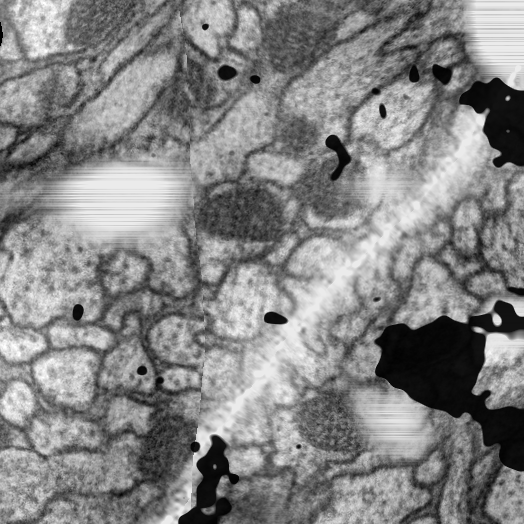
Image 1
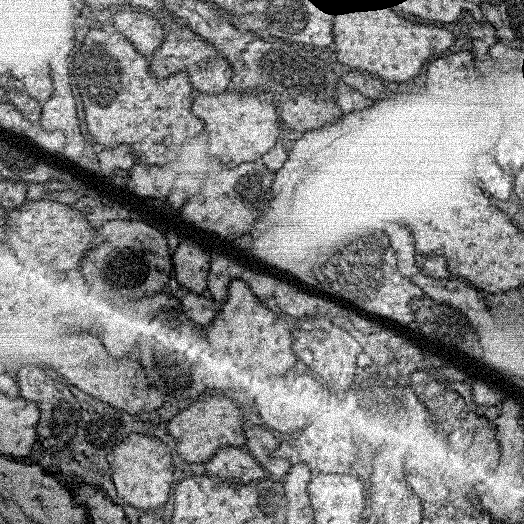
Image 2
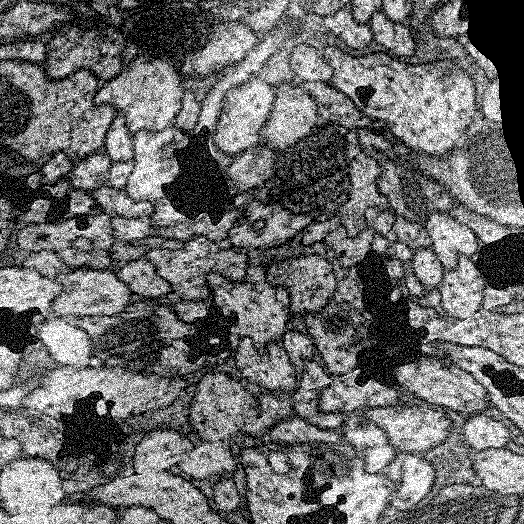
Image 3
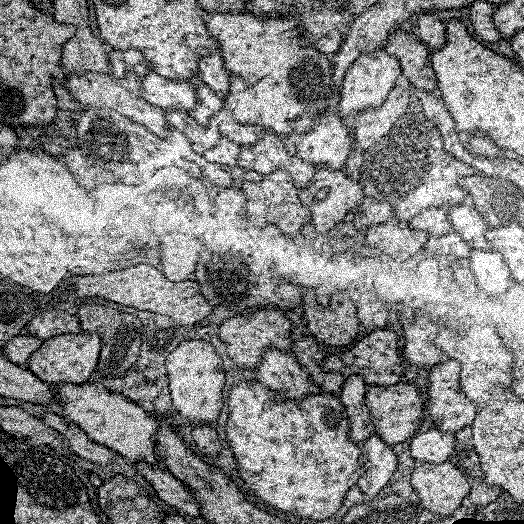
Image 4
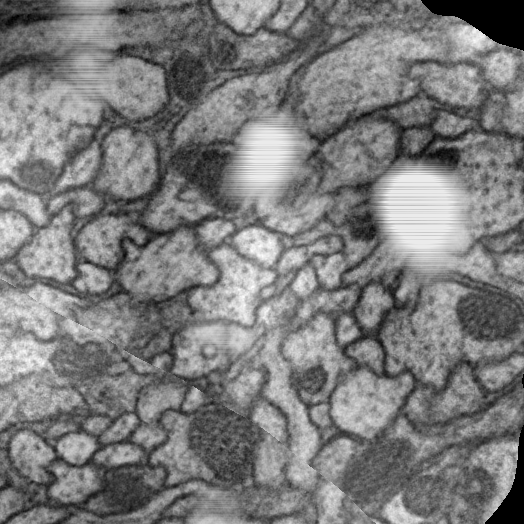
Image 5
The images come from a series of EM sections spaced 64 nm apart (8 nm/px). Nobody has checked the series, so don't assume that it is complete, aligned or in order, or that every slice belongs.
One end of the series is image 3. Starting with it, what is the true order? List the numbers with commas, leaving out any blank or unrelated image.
3, 5, 2, 4, 1

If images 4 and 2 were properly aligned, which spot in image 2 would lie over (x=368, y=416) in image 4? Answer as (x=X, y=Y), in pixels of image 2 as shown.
(x=310, y=504)

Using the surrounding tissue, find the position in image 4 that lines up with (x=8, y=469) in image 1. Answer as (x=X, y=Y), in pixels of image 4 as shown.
(x=495, y=442)

